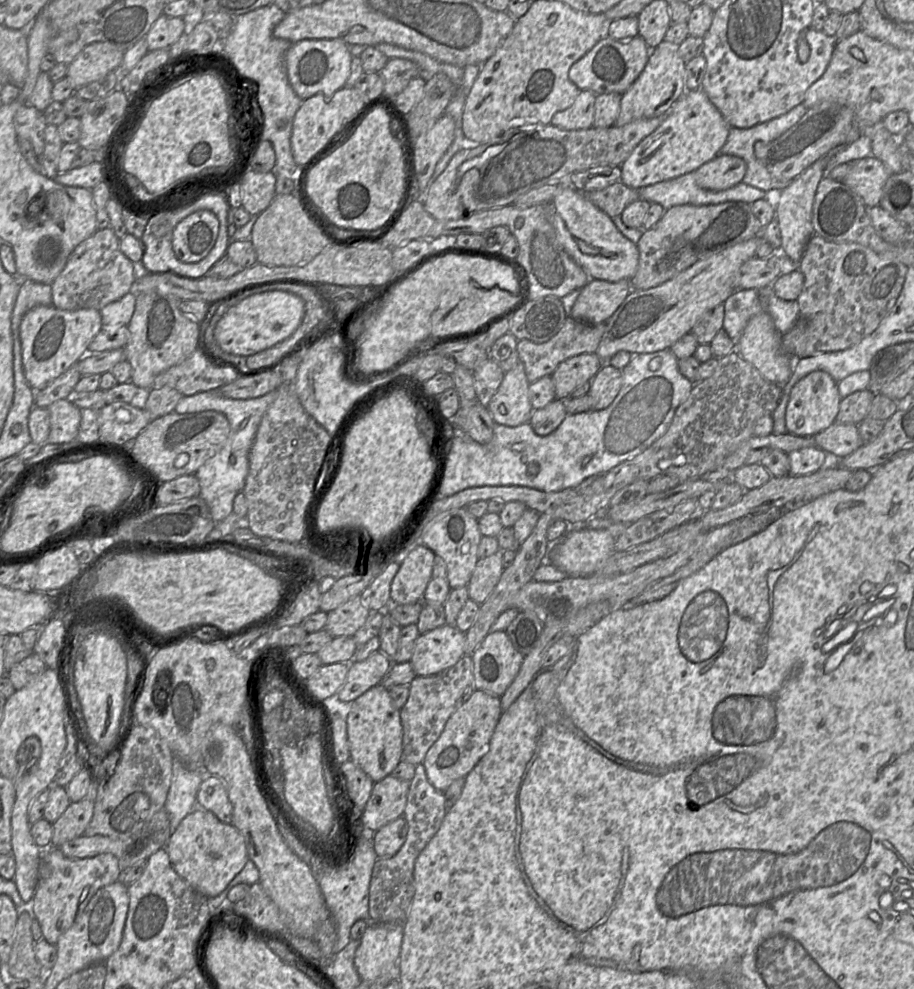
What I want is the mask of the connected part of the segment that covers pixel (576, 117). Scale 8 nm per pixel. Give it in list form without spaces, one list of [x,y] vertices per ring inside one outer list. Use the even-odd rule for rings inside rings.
[[[581,90],[570,107],[554,114],[551,124],[565,130],[580,130],[592,127],[595,98],[596,95],[593,92]]]

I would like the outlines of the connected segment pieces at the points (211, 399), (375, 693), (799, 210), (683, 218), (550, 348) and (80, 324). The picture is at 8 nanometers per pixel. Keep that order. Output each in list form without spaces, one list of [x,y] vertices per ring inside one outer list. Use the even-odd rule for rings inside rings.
[[[218,389],[200,392],[180,399],[174,412],[178,414],[197,413],[213,410],[224,414],[230,424],[230,434],[222,449],[208,459],[195,473],[199,480],[201,497],[207,503],[212,519],[218,523],[233,513],[235,496],[243,491],[249,472],[249,452],[262,417],[269,406],[278,397],[273,390],[261,397],[252,399],[231,399],[224,397]]]
[[[378,684],[348,705],[347,737],[350,759],[354,761],[374,783],[390,775],[401,761],[403,728],[400,709],[393,704],[389,689]]]
[[[829,154],[818,159],[774,196],[775,218],[779,224],[782,240],[779,252],[794,262],[801,260],[805,247],[814,234],[812,224],[813,203],[819,182],[827,175],[828,162]]]
[[[727,201],[714,205],[677,205],[667,209],[650,229],[643,230],[636,244],[639,250],[638,268],[630,280],[632,289],[656,287],[678,275],[700,260],[707,259],[737,243],[762,233],[751,206],[741,201]]]
[[[566,317],[561,329],[550,340],[534,343],[530,340],[518,340],[517,351],[523,362],[529,383],[534,383],[544,376],[551,376],[558,365],[568,358],[583,354],[595,353],[605,332],[605,323],[588,324]]]
[[[39,305],[25,313],[20,324],[20,341],[25,377],[33,389],[41,390],[67,371],[88,352],[88,346],[102,329],[100,310],[61,310]]]

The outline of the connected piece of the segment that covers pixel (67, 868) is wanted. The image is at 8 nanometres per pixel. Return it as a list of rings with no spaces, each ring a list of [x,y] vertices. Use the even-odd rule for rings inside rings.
[[[53,846],[43,850],[30,912],[39,922],[43,938],[56,945],[60,936],[73,925],[76,916],[83,912],[95,893],[118,880],[121,867],[118,858],[111,853],[91,858],[68,858]]]

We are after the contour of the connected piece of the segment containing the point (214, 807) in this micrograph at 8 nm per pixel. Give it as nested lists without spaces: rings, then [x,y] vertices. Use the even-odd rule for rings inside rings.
[[[205,775],[199,787],[196,801],[212,812],[221,822],[231,824],[233,807],[224,781],[215,775]]]

